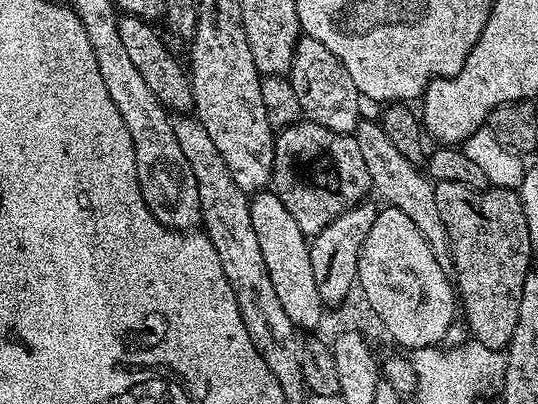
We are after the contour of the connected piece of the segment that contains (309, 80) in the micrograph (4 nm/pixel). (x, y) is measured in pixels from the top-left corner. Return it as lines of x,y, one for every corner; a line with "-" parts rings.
304,36
297,39
293,67
287,77
299,96
301,113
308,121
323,124
323,128
331,128
331,132
353,134
356,131
358,122
362,121
363,108
358,103
360,92
355,88
355,80
347,76
347,68
343,68
341,61
327,52
319,40

